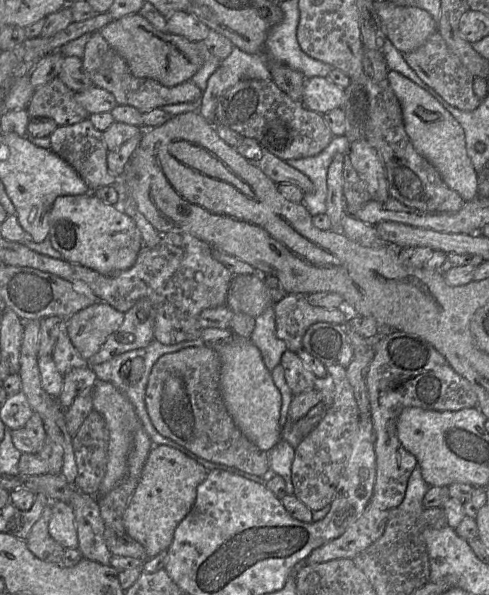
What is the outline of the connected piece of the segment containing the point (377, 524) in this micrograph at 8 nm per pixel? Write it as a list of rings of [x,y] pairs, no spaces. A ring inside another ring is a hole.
[[[368,504],[362,515],[338,538],[314,549],[306,564],[324,563],[334,559],[354,559],[377,541],[384,532],[389,510]]]

